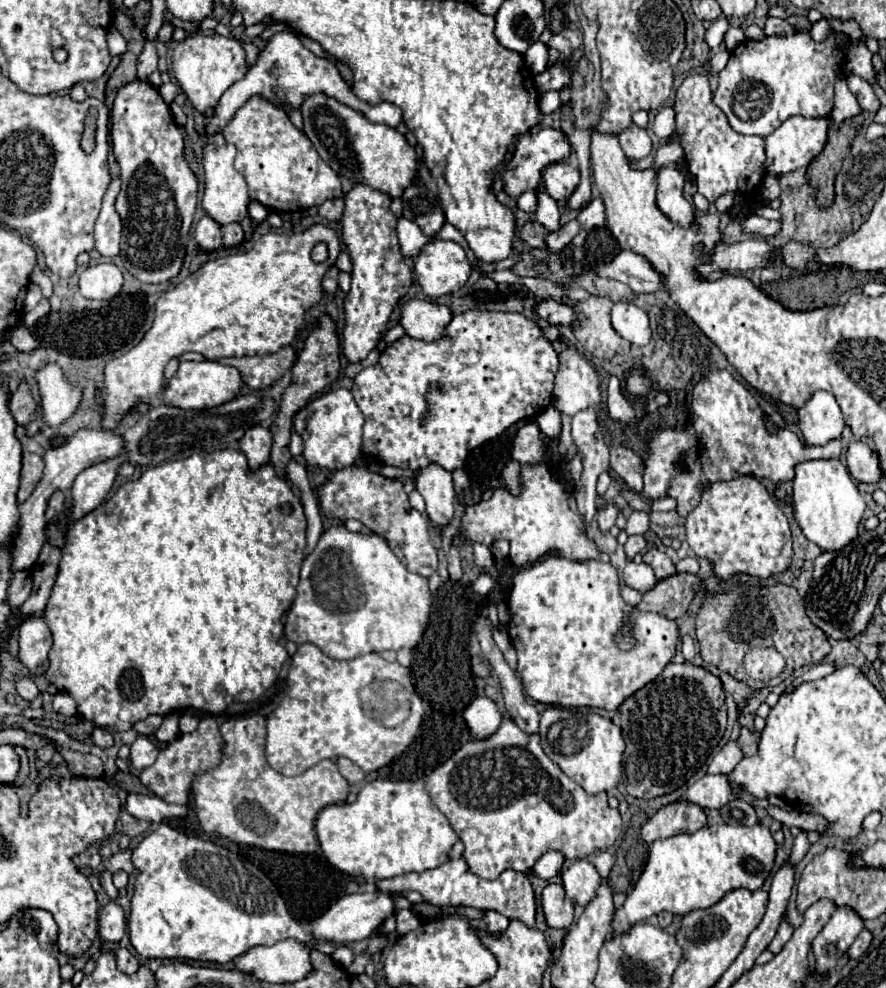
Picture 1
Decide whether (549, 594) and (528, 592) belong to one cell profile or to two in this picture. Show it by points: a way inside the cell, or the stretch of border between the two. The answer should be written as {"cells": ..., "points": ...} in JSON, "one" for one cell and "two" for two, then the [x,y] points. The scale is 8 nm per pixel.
{"cells":"one","points":[[534,589]]}

